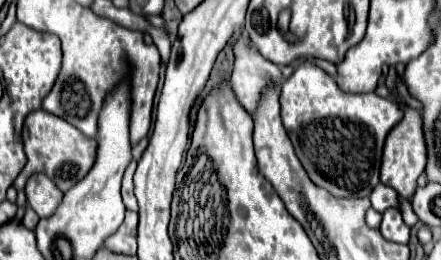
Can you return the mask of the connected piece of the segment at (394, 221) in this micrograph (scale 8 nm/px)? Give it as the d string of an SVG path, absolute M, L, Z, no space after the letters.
M396 209L384 211L380 223L380 233L384 235L384 239L394 243L408 243L408 239L410 239L410 229L404 225L402 215Z

